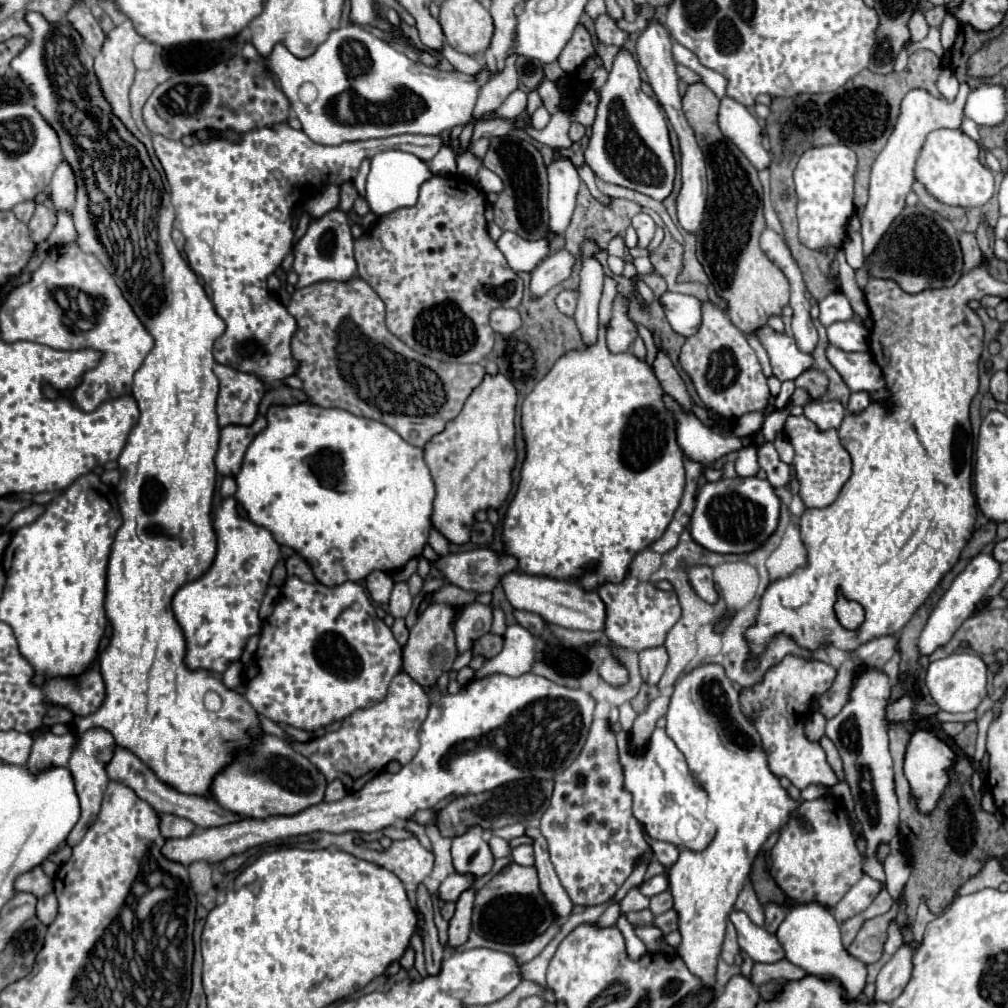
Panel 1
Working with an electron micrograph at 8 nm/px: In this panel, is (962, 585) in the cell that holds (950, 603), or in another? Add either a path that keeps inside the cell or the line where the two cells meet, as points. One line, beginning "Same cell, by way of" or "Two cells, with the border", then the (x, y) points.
Same cell, by way of (948, 602)

